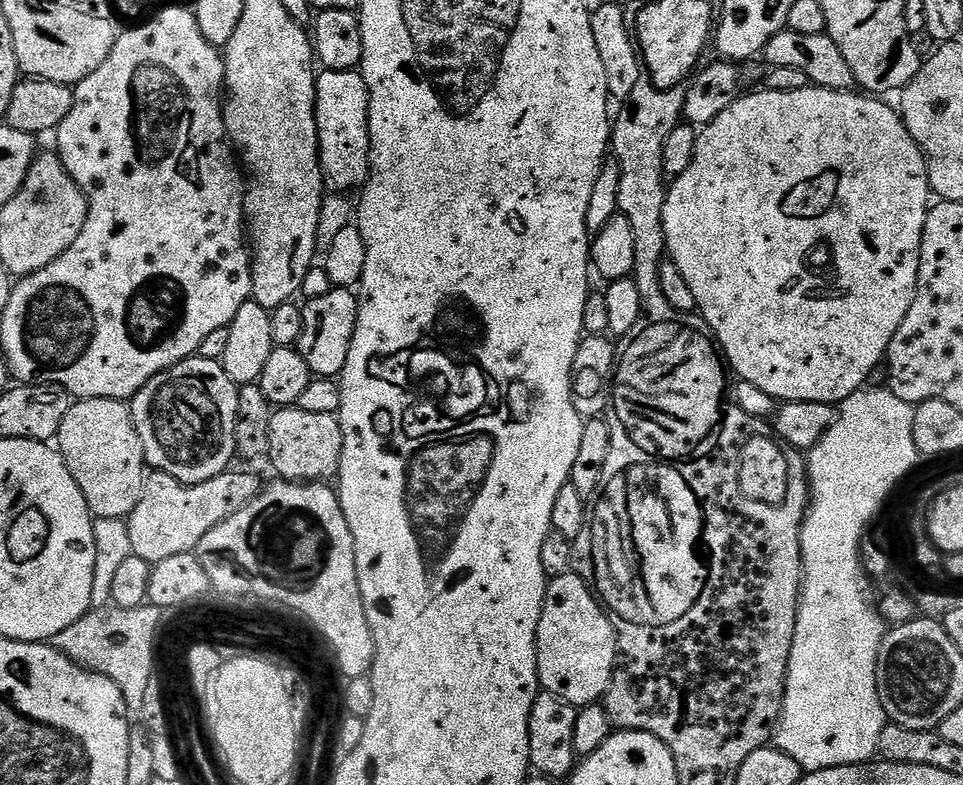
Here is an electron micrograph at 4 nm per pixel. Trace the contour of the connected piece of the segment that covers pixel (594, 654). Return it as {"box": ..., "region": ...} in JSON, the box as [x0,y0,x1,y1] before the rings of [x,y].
{"box":[536,570,618,710],"region":[[[573,570],[561,576],[553,576],[548,581],[542,618],[538,622],[536,657],[538,658],[541,689],[570,702],[579,710],[586,707],[587,704],[603,701],[612,681],[612,671],[616,669],[618,653],[616,631],[613,630],[612,623],[608,621],[608,614],[594,595],[589,581],[587,584],[578,572]]]}

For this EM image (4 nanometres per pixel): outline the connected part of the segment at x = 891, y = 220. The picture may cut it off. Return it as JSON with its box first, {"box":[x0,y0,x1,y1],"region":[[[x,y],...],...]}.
{"box":[664,86,930,406],"region":[[[815,86],[794,90],[793,92],[761,90],[761,92],[752,92],[749,96],[748,93],[741,95],[740,99],[735,100],[729,108],[722,110],[722,114],[718,114],[718,118],[714,118],[710,123],[703,125],[699,129],[696,137],[696,149],[694,150],[694,162],[690,162],[686,174],[675,177],[667,189],[664,198],[664,233],[668,243],[667,255],[674,262],[674,266],[678,266],[678,270],[682,270],[682,278],[686,278],[686,286],[690,286],[690,294],[694,294],[696,299],[699,315],[704,317],[704,321],[708,323],[710,330],[716,336],[716,341],[720,343],[720,350],[724,354],[727,367],[735,375],[737,372],[737,377],[740,380],[745,380],[753,384],[753,386],[760,387],[761,390],[766,390],[766,394],[770,394],[777,402],[814,402],[838,406],[843,400],[853,396],[869,383],[868,375],[879,364],[881,367],[885,363],[890,342],[894,338],[894,334],[898,334],[898,326],[902,326],[902,318],[906,318],[906,310],[910,310],[910,302],[914,298],[916,279],[918,278],[922,234],[924,233],[930,207],[930,201],[928,201],[928,196],[930,197],[928,167],[918,142],[914,142],[910,130],[906,130],[904,120],[901,118],[899,111],[893,105],[891,108],[890,105],[883,104],[880,100],[883,99],[877,98],[872,94],[865,94],[860,90],[839,92],[838,90],[826,90],[825,88]]]}

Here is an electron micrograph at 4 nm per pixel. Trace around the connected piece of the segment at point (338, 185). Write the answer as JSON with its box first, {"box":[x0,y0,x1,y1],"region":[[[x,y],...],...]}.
{"box":[316,70,370,194],"region":[[[324,70],[316,78],[316,125],[320,143],[320,169],[324,183],[333,193],[348,194],[351,188],[363,189],[368,180],[368,155],[370,154],[370,130],[368,129],[368,111],[370,94],[359,71]]]}

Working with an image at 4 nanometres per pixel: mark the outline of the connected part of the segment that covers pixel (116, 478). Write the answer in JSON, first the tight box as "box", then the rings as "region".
{"box":[55,398,146,520],"region":[[[110,398],[76,400],[70,414],[62,418],[62,426],[58,430],[55,443],[70,474],[74,474],[74,482],[78,482],[78,490],[82,490],[86,506],[95,519],[124,520],[134,510],[134,506],[138,506],[146,479],[146,461],[138,430],[132,421],[131,407],[125,401]]]}

